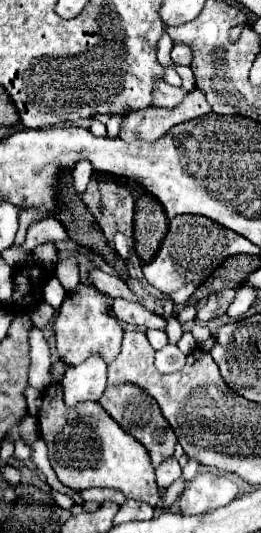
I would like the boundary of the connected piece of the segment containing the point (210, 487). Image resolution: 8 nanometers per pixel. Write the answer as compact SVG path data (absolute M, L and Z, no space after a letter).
M204 472L192 480L180 496L182 514L204 514L230 504L238 496L238 486L220 474Z

